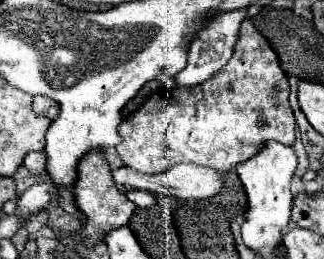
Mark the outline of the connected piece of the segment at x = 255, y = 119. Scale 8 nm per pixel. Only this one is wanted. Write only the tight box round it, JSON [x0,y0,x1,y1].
[116,20,296,174]

